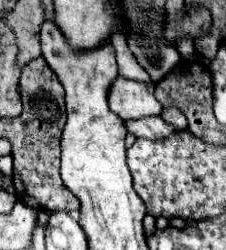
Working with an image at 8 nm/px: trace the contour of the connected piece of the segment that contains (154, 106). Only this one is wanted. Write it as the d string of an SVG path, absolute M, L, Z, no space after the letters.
M119 76L109 90L109 108L123 120L139 120L161 114L163 106L145 82Z

